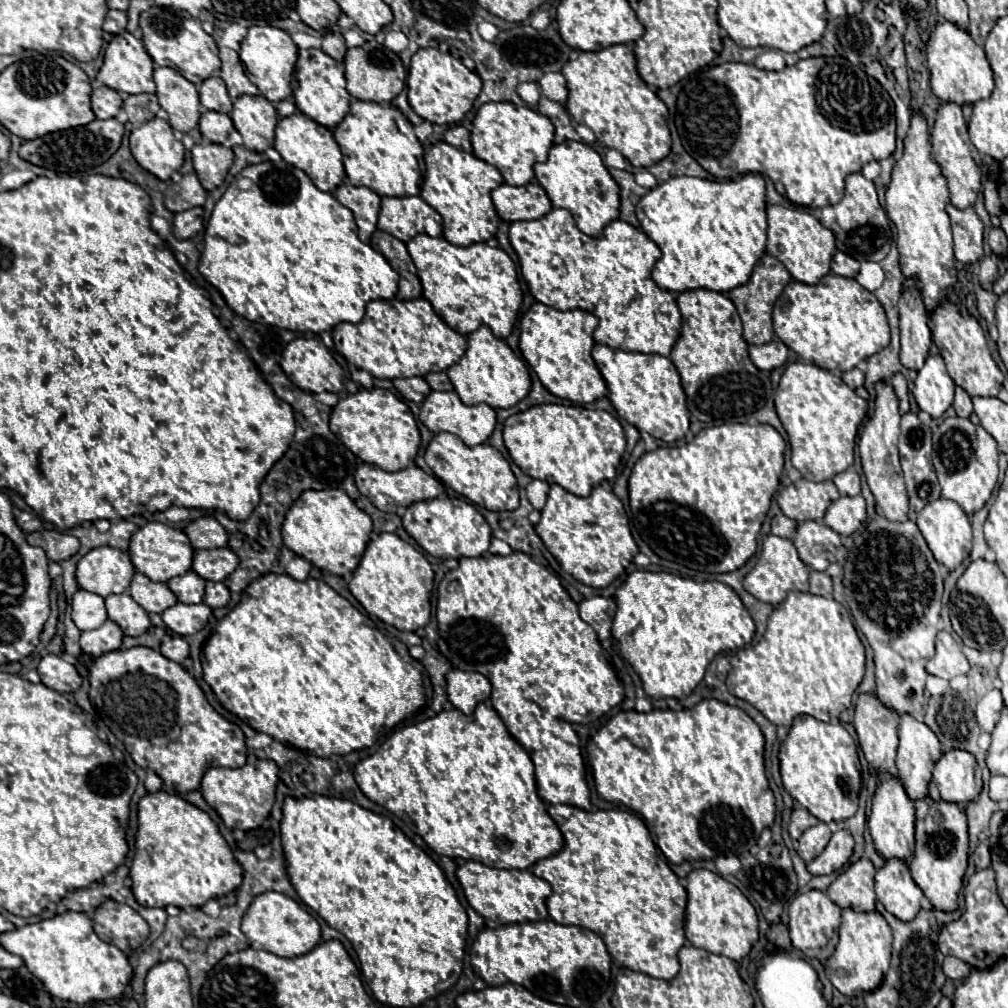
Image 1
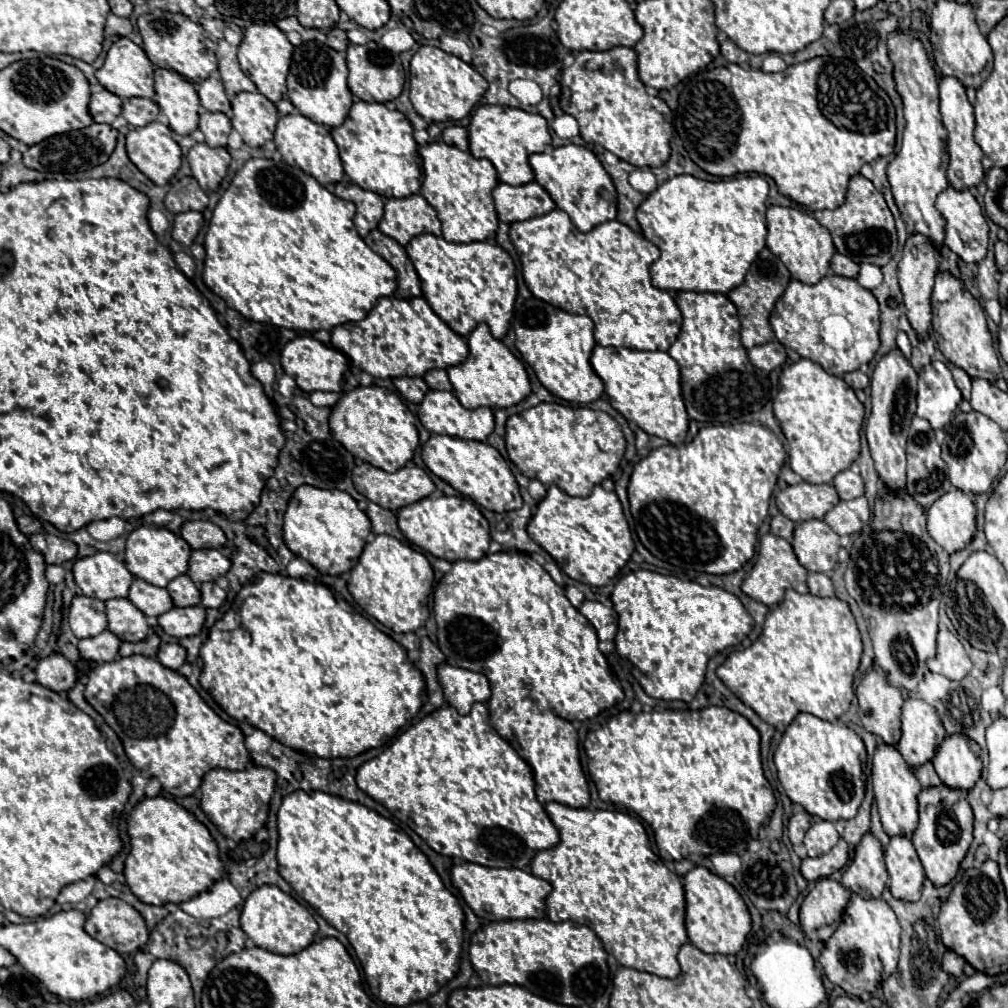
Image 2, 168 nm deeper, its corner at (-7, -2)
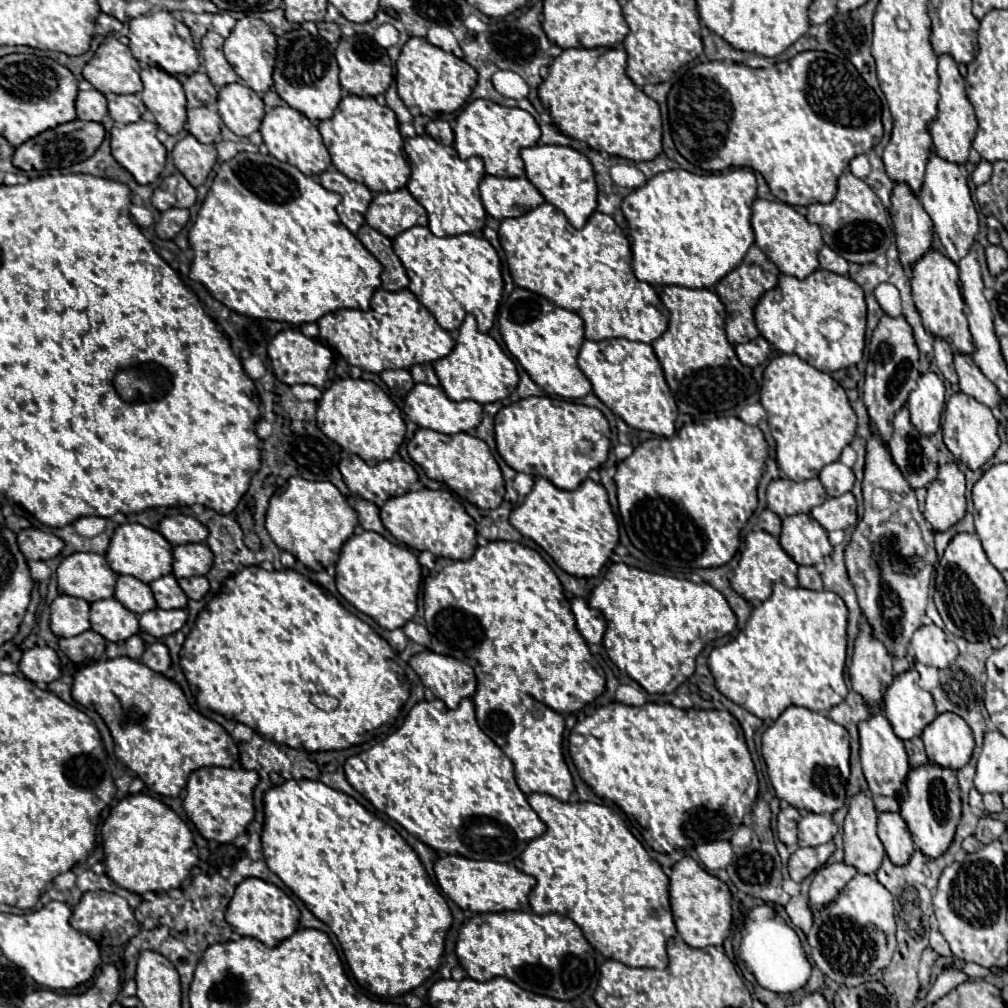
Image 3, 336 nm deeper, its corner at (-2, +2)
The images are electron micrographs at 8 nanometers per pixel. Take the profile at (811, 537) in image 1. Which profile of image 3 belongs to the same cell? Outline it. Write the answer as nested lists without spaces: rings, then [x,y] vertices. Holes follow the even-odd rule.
[[[794,514],[782,520],[780,546],[800,566],[814,566],[832,554],[826,530],[810,514]]]

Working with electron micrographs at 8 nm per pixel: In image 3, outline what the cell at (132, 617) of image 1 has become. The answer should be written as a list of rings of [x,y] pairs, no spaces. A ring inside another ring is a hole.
[[[106,598],[90,604],[90,630],[110,642],[124,642],[140,632],[138,616],[126,610],[116,598]]]

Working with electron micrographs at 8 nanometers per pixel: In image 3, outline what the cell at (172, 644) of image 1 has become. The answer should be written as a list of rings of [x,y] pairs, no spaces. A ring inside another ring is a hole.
[[[162,642],[150,644],[150,646],[146,646],[140,662],[142,662],[144,666],[150,666],[150,670],[154,670],[154,672],[158,672],[158,674],[164,674],[164,672],[170,668],[168,648],[166,648]]]

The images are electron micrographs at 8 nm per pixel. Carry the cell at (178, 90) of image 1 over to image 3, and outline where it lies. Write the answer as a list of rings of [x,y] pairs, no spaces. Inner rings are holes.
[[[144,66],[140,72],[140,78],[144,84],[144,90],[140,96],[146,108],[152,112],[154,122],[168,134],[180,134],[186,124],[186,96],[184,96],[182,84],[172,74],[164,72],[158,66]]]

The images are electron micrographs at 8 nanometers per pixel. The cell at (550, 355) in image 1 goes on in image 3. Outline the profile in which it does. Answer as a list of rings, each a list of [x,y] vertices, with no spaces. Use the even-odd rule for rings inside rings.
[[[516,288],[500,306],[498,326],[510,354],[546,394],[576,400],[592,392],[590,380],[576,364],[578,350],[584,342],[584,322],[576,312],[558,308],[530,290]]]

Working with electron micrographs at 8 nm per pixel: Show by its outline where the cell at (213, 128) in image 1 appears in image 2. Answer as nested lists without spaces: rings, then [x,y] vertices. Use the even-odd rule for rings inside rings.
[[[203,112],[199,130],[205,134],[209,146],[227,146],[227,136],[233,130],[231,118],[221,112]]]

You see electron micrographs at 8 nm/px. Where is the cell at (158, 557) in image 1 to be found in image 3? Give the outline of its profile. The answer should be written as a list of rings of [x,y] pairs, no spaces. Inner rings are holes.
[[[142,524],[118,526],[110,538],[110,544],[108,544],[108,550],[104,556],[116,574],[130,574],[146,584],[172,572],[172,546],[170,546],[170,542],[160,532],[150,530]]]

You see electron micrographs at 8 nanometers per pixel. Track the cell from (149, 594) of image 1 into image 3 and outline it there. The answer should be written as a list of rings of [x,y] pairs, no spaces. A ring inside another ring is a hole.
[[[118,576],[116,588],[114,588],[114,598],[134,614],[144,614],[144,612],[156,608],[150,586],[136,580],[134,576]]]

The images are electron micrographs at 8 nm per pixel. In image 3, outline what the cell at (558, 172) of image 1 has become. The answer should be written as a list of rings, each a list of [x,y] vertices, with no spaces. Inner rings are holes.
[[[546,144],[522,148],[520,156],[524,160],[526,178],[536,186],[536,190],[544,196],[544,200],[562,210],[566,220],[574,228],[582,228],[590,218],[590,214],[596,210],[596,198],[598,198],[590,160],[568,146],[546,146]]]

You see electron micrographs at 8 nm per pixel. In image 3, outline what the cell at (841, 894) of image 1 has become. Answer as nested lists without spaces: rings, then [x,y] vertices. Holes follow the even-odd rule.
[[[866,792],[850,798],[844,818],[844,862],[870,876],[880,868],[884,856],[884,846],[876,836],[876,818],[878,812]]]

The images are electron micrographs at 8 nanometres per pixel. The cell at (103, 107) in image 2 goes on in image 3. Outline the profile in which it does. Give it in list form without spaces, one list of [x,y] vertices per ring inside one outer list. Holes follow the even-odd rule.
[[[98,90],[78,92],[76,98],[76,116],[78,120],[94,120],[100,122],[108,114],[106,110],[106,98]]]

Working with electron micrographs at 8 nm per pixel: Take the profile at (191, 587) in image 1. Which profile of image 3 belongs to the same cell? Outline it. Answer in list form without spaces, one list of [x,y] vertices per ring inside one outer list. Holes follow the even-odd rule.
[[[172,574],[162,576],[160,580],[154,580],[150,584],[152,592],[154,592],[154,600],[156,606],[162,610],[172,610],[172,608],[186,608],[188,598],[186,594],[182,594],[182,588],[178,586],[176,578]]]

